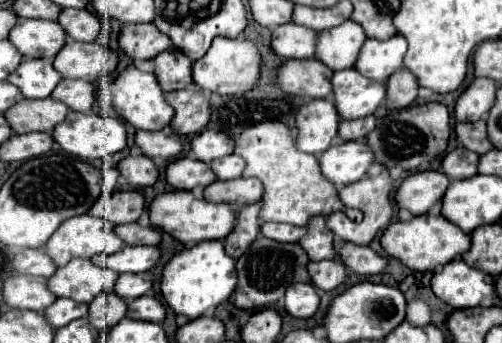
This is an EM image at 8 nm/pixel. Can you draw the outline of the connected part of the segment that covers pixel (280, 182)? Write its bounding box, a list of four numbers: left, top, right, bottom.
[236,122,362,226]

